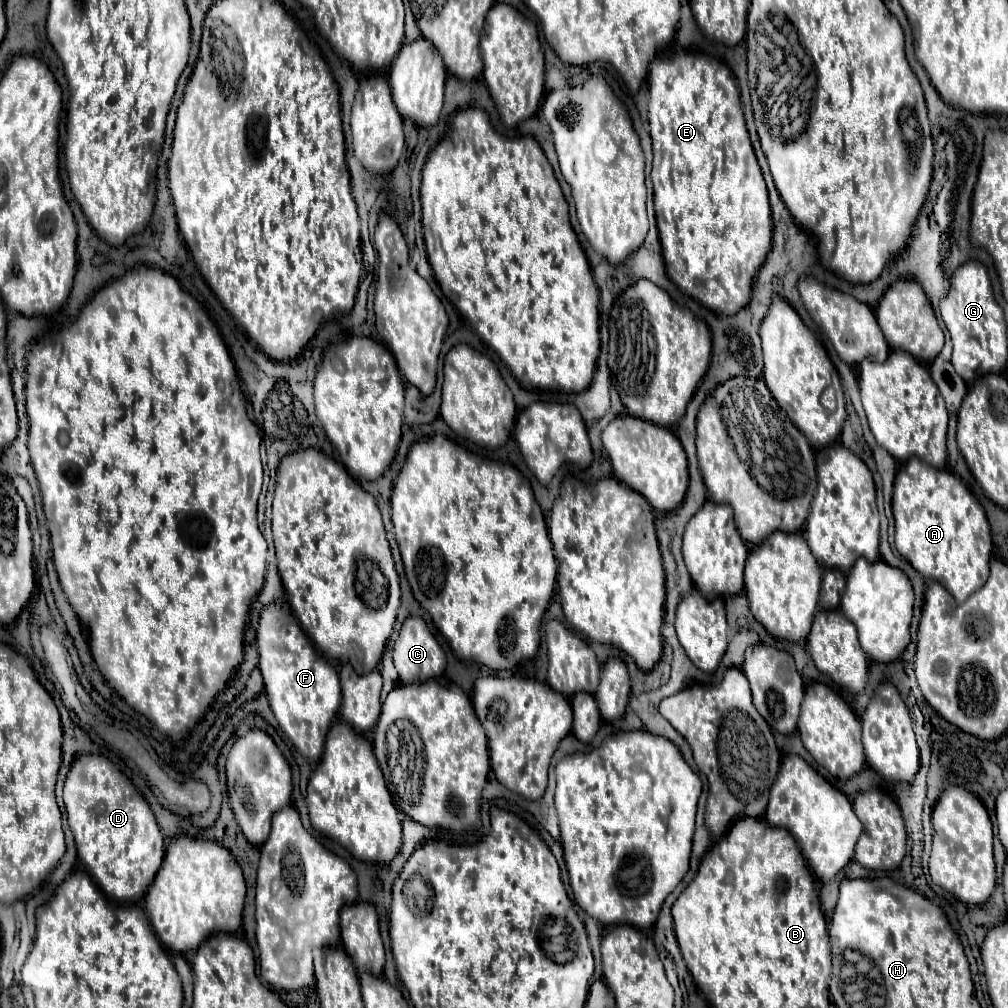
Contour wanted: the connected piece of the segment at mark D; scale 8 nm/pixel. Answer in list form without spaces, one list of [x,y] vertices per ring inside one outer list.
[[[80,756],[74,760],[64,782],[64,806],[68,812],[68,824],[76,838],[78,858],[90,870],[96,884],[112,898],[142,896],[152,884],[164,858],[164,836],[144,796],[136,792],[136,788],[110,760],[102,756]]]

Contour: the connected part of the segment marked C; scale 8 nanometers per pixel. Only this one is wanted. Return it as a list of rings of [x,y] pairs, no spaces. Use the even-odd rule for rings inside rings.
[[[408,616],[392,648],[392,658],[402,684],[440,678],[446,670],[446,656],[426,622],[420,616]]]

